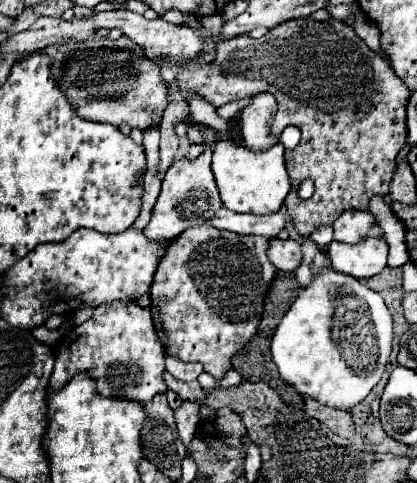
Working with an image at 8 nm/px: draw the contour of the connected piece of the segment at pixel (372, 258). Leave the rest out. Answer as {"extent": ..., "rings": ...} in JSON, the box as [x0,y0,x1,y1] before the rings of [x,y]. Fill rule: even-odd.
{"extent":[328,237,388,279],"rings":[[[366,237],[356,245],[332,241],[328,245],[328,257],[332,269],[356,279],[368,279],[386,267],[388,247],[382,237]]]}

